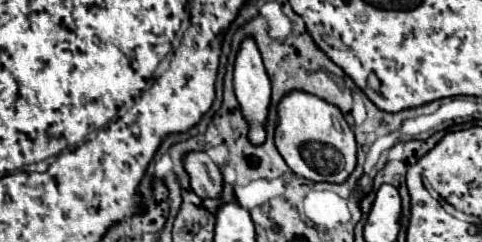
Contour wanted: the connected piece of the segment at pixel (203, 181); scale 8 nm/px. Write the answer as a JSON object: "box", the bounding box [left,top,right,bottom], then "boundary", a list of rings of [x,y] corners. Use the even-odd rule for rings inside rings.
{"box":[184,153,224,199],"boundary":[[[188,153],[184,157],[184,165],[190,173],[190,185],[198,197],[218,199],[222,195],[224,179],[220,167],[208,157],[208,153]]]}

